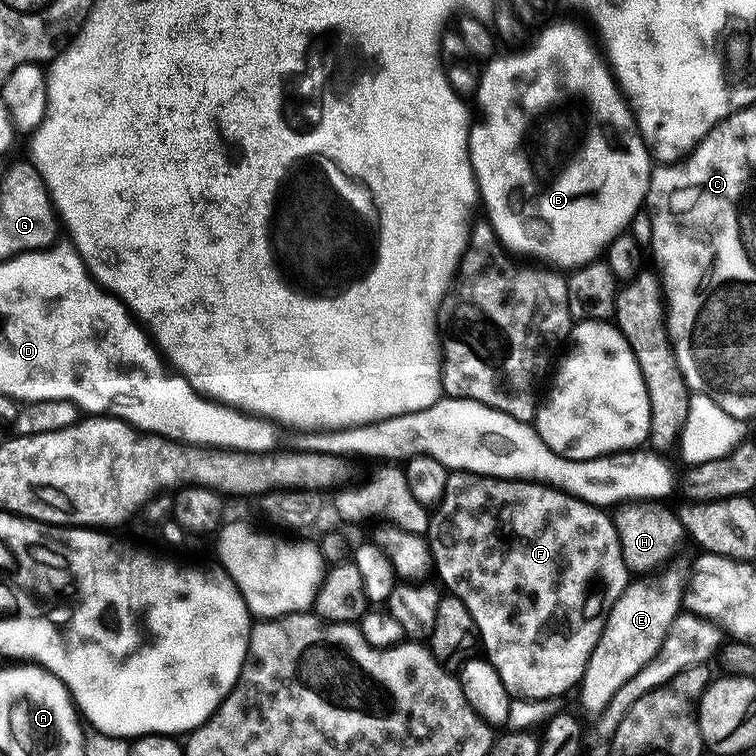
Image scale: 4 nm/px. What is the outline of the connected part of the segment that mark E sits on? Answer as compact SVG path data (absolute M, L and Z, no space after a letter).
M636 578L629 583L628 588L620 596L618 602L614 604L608 615L606 626L602 630L602 638L598 638L598 646L594 646L594 654L590 654L590 662L586 666L584 676L578 685L580 692L580 704L588 712L603 713L610 701L616 699L618 690L642 670L658 654L670 626L675 622L676 617L682 611L682 600L678 595L678 588L672 584L663 584L656 578Z

